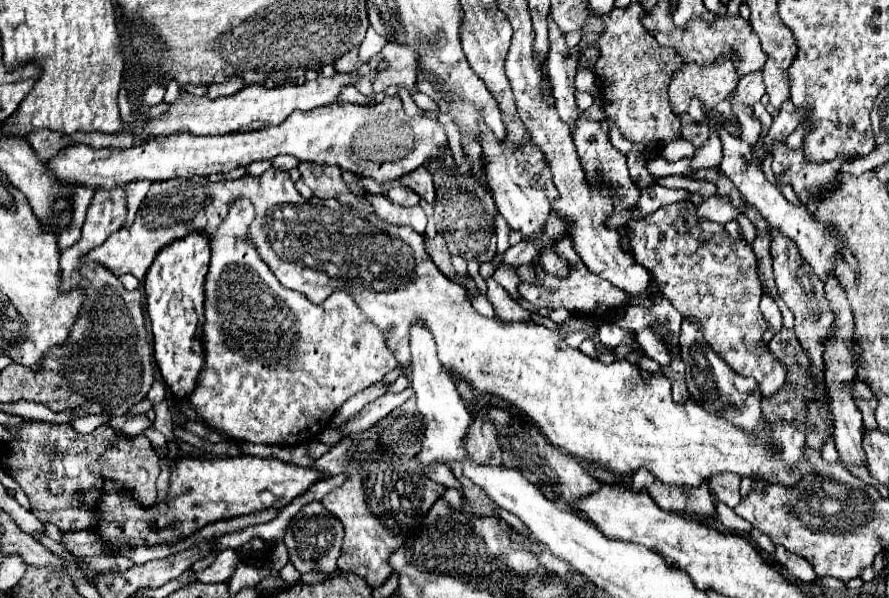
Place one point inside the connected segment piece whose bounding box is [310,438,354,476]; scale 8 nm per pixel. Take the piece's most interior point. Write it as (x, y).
(332, 463)

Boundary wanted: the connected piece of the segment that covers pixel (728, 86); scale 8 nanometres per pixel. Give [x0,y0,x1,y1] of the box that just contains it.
[670,58,740,116]

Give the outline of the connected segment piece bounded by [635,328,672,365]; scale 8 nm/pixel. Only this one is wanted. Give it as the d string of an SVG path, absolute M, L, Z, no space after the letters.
M650 328L642 329L635 333L637 342L642 346L646 355L660 365L668 365L672 358L662 342Z

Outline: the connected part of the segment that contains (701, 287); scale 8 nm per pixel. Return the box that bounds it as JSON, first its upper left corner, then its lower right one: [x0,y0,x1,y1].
[625,200,786,396]

